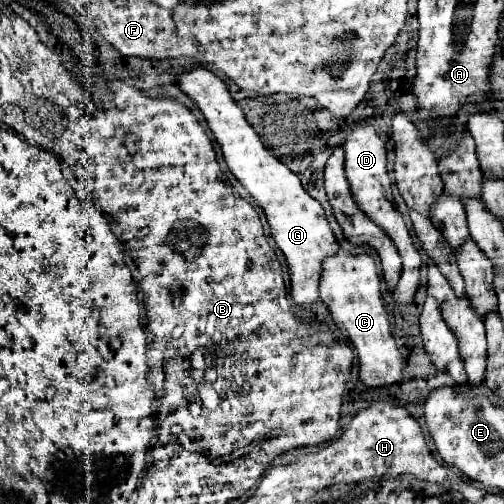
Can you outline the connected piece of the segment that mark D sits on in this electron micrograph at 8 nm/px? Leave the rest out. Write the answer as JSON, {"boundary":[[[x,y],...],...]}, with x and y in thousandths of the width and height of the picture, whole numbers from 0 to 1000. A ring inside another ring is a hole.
{"boundary":[[[700,244],[692,252],[692,272],[681,288],[685,300],[685,343],[692,355],[692,371],[700,383],[704,403],[712,415],[744,442],[752,446],[784,482],[796,514],[800,514],[800,542],[792,554],[792,565],[780,581],[780,593],[788,601],[812,605],[823,593],[823,581],[831,573],[831,534],[835,534],[835,506],[819,486],[819,474],[808,458],[808,446],[800,438],[800,427],[780,407],[780,383],[776,383],[776,355],[768,343],[768,296],[760,276],[744,264],[744,256],[732,244]]]}

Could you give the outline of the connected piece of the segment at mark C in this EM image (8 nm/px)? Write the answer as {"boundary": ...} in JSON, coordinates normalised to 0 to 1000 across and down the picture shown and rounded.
{"boundary":[[[669,502],[641,518],[637,546],[637,597],[657,621],[661,641],[696,673],[712,708],[712,752],[728,772],[772,768],[800,752],[800,708],[776,669],[768,617],[756,593],[756,554],[744,538],[736,506]]]}

